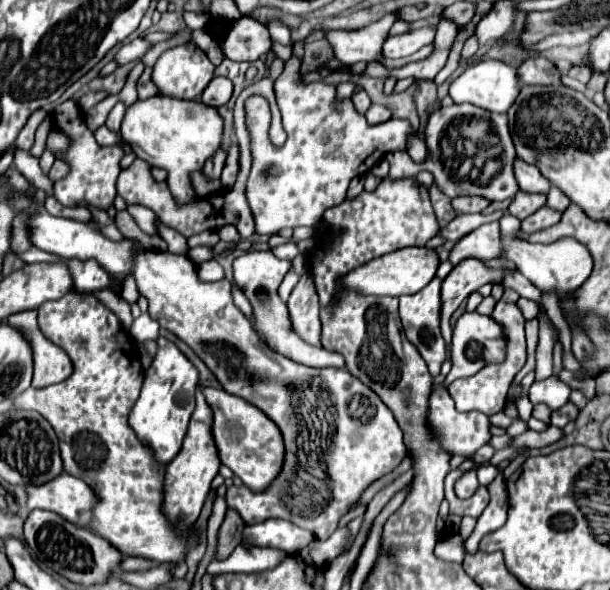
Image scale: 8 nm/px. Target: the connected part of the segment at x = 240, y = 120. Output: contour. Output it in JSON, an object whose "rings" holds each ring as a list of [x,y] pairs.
{"rings":[[[261,79],[253,85],[249,85],[237,99],[235,103],[235,129],[237,129],[237,139],[239,139],[239,147],[241,147],[241,169],[239,169],[239,175],[237,175],[237,183],[233,189],[229,191],[223,191],[219,195],[213,195],[213,197],[207,197],[207,199],[201,199],[197,201],[197,205],[177,205],[165,185],[163,183],[157,183],[151,173],[149,173],[149,165],[145,165],[145,161],[141,161],[140,158],[136,158],[133,161],[131,167],[127,167],[119,179],[117,179],[117,193],[125,200],[127,204],[141,204],[149,209],[153,209],[157,213],[157,217],[161,219],[161,223],[167,226],[172,226],[186,237],[205,231],[205,229],[219,229],[223,225],[235,225],[241,235],[241,239],[247,239],[253,233],[255,233],[255,221],[253,221],[253,213],[249,209],[249,203],[245,201],[245,181],[249,179],[249,169],[251,169],[251,149],[249,149],[249,129],[245,125],[245,101],[253,95],[261,95],[269,101],[269,107],[271,107],[271,127],[269,127],[269,139],[275,147],[281,147],[285,141],[287,141],[287,133],[281,125],[281,115],[279,115],[279,109],[277,109],[277,103],[275,103],[275,95],[273,95],[273,81],[271,79]]]}

